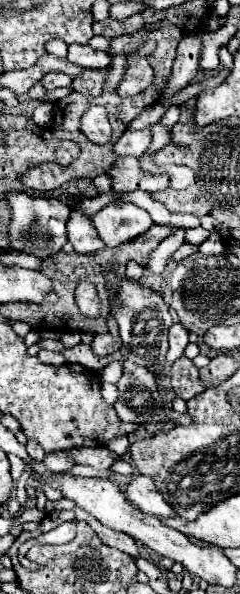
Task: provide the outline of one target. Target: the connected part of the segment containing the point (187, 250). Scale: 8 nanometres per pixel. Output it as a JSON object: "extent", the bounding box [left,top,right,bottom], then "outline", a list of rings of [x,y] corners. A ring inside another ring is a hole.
{"extent":[169,242,199,263],"outline":[[[186,242],[183,243],[180,248],[173,254],[169,262],[176,262],[178,263],[179,261],[183,260],[187,256],[198,252],[199,251],[199,246],[193,246],[191,244],[187,244]]]}

